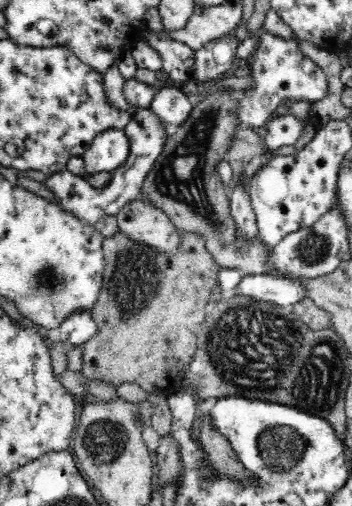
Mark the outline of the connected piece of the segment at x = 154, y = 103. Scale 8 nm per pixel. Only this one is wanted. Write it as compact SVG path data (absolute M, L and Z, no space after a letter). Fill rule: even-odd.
M157 86L150 103L150 108L167 121L171 128L185 121L192 107L187 95L177 87Z

